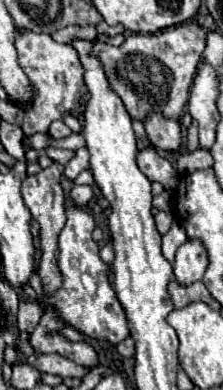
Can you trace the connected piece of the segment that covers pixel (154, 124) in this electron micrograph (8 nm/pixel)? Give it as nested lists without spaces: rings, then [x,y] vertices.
[[[150,113],[144,119],[146,135],[150,143],[160,151],[176,151],[180,149],[182,137],[180,137],[180,123],[172,121],[168,117],[160,117],[160,113]]]

